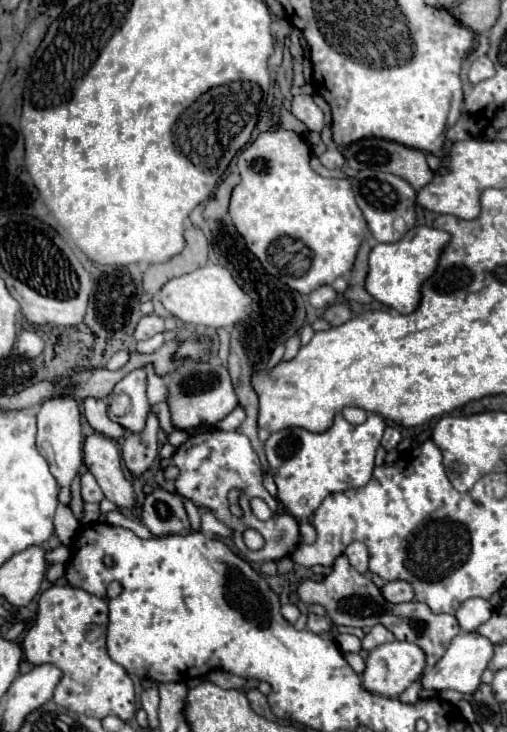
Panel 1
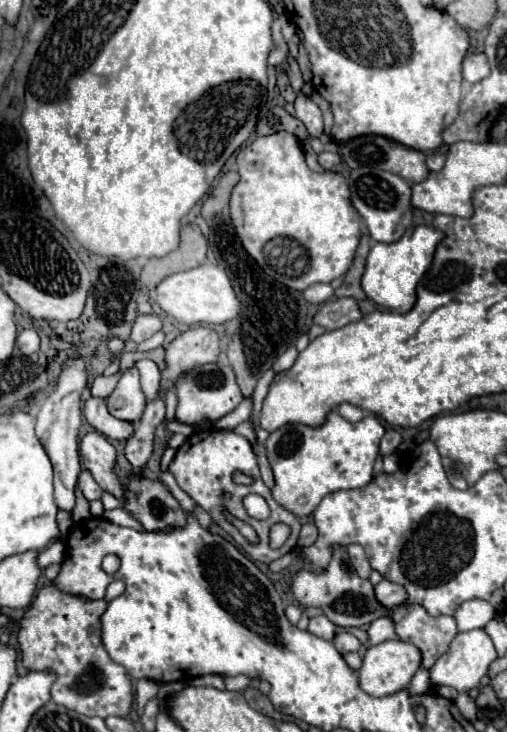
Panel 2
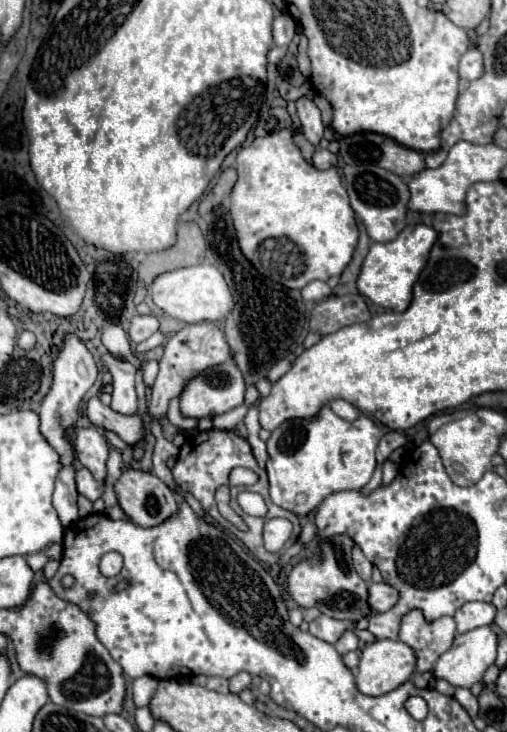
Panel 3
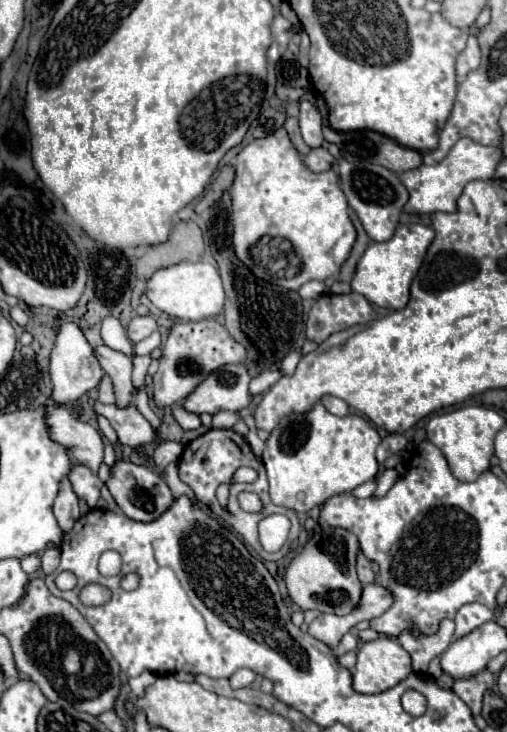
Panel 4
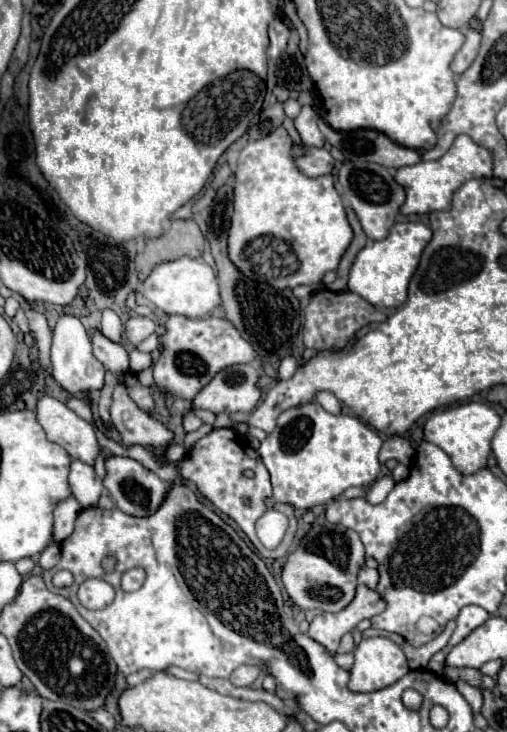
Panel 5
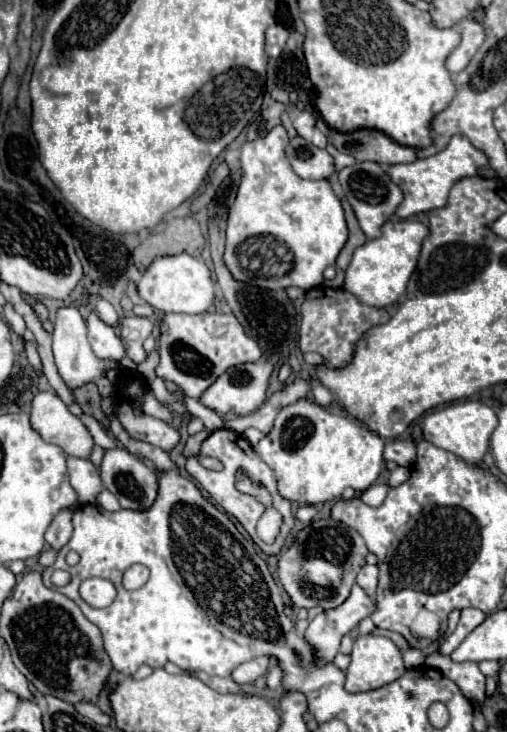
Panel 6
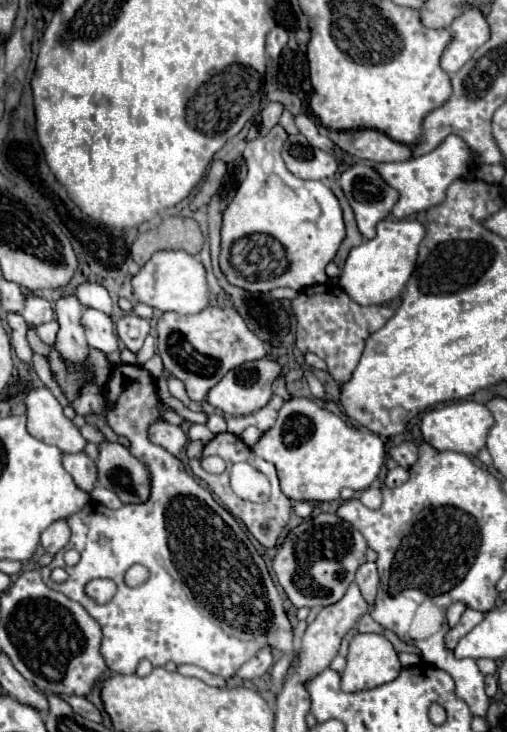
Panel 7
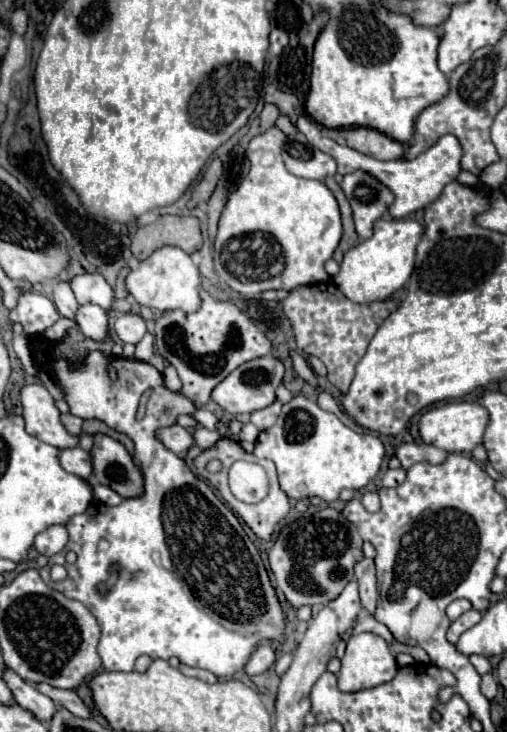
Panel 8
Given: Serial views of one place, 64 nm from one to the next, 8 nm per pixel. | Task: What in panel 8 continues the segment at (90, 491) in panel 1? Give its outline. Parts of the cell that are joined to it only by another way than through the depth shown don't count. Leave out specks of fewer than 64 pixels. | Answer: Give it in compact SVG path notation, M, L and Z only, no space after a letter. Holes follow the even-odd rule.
M80 446L60 450L58 460L66 472L74 472L76 476L82 476L82 478L90 478L90 474L92 474L90 454L86 450L82 450Z

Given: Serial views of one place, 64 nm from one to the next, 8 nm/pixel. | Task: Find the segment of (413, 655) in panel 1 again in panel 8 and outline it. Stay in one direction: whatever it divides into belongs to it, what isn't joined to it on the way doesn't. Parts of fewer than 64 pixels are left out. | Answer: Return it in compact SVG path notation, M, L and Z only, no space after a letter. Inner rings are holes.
M368 632L354 634L354 636L348 638L346 654L340 662L342 662L342 666L340 666L340 672L338 672L338 688L342 692L358 692L358 690L364 690L364 688L374 688L378 684L390 682L396 676L396 670L398 670L396 658L390 652L388 644L380 636L368 634Z

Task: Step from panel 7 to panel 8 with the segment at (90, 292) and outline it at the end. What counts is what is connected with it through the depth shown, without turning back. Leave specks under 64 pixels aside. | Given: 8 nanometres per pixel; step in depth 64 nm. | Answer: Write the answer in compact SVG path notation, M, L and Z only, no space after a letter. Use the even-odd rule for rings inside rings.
M90 272L78 274L78 276L74 276L70 280L70 286L72 286L72 290L76 294L76 300L80 304L94 302L94 304L102 306L104 310L108 310L110 304L112 304L112 300L114 300L112 286L98 272L94 272L94 274L90 274Z

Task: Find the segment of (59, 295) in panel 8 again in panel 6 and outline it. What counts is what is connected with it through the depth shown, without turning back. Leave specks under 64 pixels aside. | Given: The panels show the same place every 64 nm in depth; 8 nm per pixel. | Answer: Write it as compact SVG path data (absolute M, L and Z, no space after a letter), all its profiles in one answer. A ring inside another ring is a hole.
M70 304L70 306L62 306L58 308L56 312L56 322L54 322L54 358L56 358L56 366L58 366L58 372L62 376L62 380L70 386L70 388L76 388L76 386L82 386L86 382L96 382L98 384L98 390L102 396L110 396L112 394L112 382L104 376L104 370L106 370L106 364L96 358L96 354L92 352L90 344L88 344L88 338L86 338L86 324L80 316L80 310L78 306Z

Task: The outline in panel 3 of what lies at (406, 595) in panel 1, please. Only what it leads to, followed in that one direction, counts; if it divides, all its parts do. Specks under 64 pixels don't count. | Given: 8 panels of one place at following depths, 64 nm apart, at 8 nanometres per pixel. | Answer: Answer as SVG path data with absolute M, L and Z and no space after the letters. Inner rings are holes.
M380 582L380 584L368 584L368 606L372 608L372 614L382 614L390 610L398 602L398 590Z

